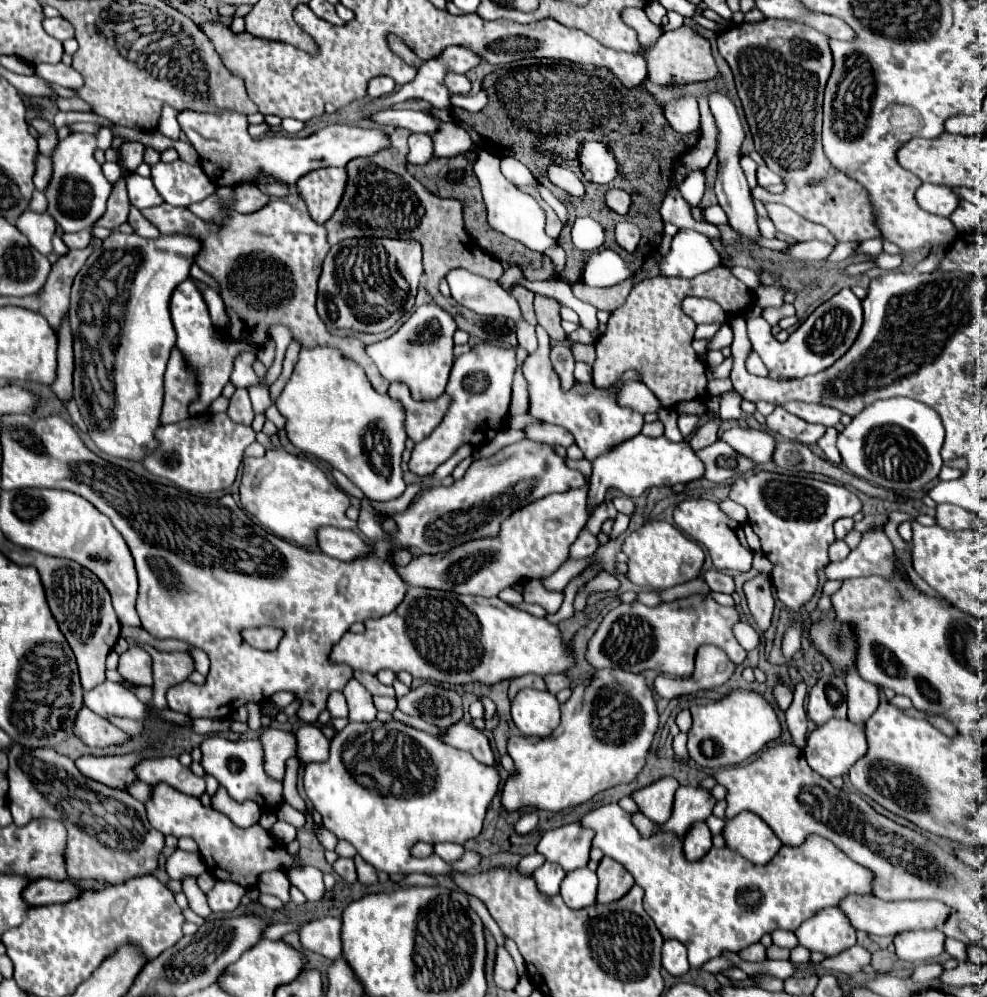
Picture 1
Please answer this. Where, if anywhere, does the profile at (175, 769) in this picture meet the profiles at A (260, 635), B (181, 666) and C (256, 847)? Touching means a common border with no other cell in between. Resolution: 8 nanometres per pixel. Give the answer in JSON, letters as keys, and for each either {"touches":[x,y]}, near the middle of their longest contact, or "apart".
{"A":"apart","B":"apart","C":{"touches":[177,789]}}

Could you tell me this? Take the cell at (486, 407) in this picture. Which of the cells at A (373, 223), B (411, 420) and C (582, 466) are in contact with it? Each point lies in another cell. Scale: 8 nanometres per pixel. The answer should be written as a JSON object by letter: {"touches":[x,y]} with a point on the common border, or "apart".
{"A":{"touches":[490,341]},"B":{"touches":[441,418]},"C":"apart"}

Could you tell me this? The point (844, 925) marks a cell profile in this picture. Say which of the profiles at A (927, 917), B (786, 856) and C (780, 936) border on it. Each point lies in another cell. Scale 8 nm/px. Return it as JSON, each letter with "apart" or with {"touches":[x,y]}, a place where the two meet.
{"A":{"touches":[847,917]},"B":{"touches":[815,916]},"C":{"touches":[796,937]}}

